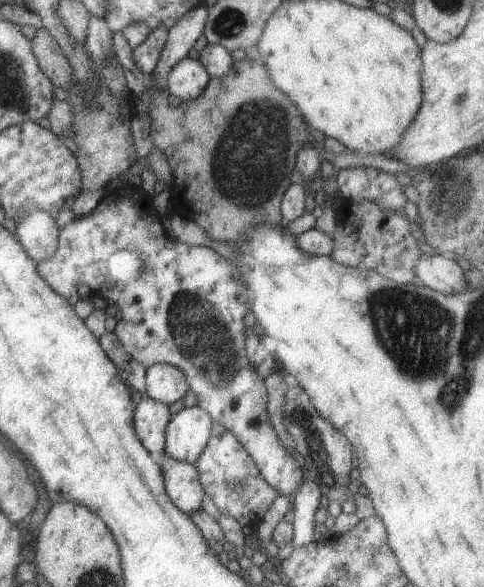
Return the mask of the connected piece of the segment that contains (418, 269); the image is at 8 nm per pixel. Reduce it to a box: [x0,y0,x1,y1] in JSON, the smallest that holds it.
[414,254,468,295]

